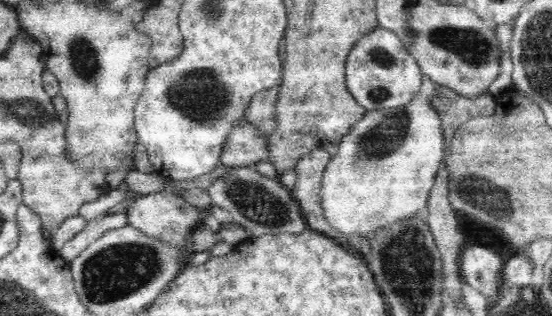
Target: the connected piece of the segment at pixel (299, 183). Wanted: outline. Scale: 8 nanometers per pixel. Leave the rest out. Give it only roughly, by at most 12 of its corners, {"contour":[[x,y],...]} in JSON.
{"contour":[[324,146],[295,166],[291,195],[306,228],[334,238],[339,234],[324,216],[319,190],[330,162]]}

